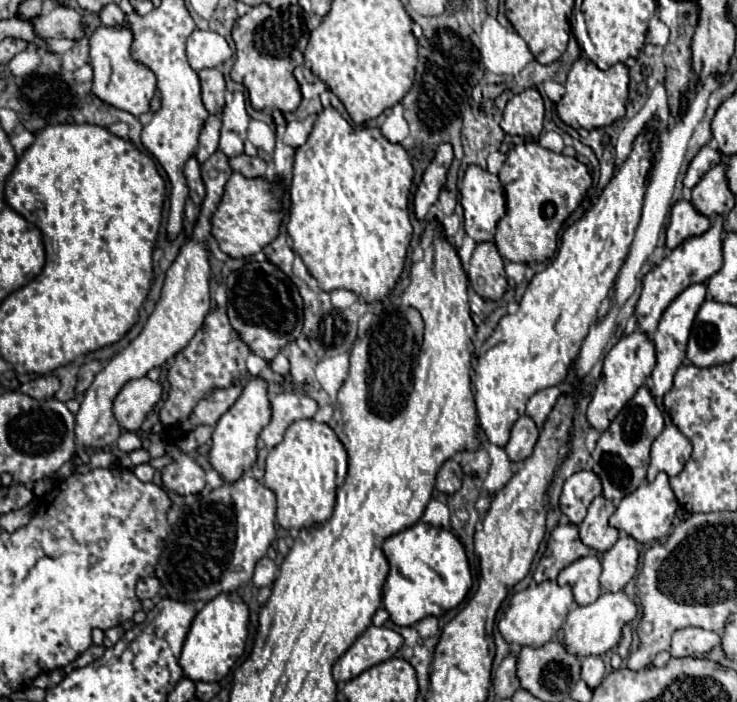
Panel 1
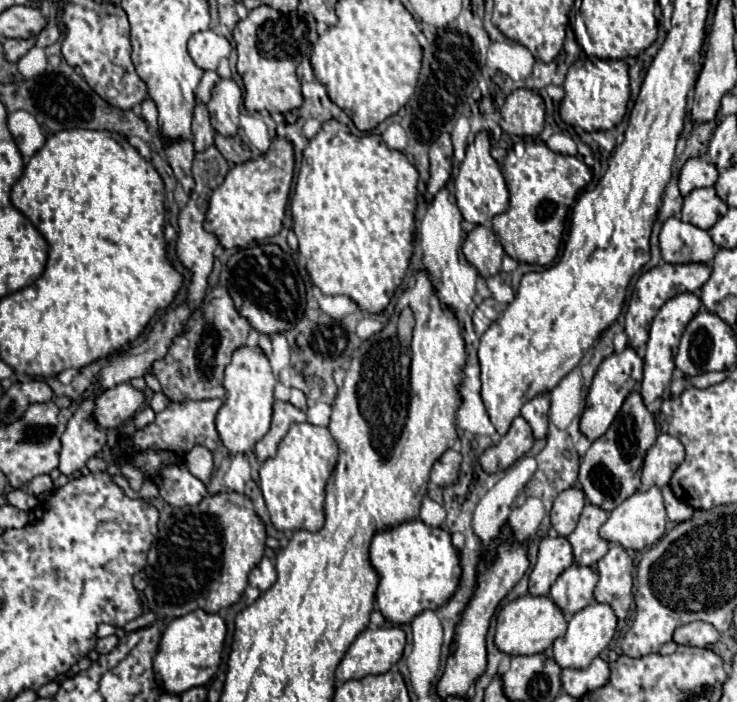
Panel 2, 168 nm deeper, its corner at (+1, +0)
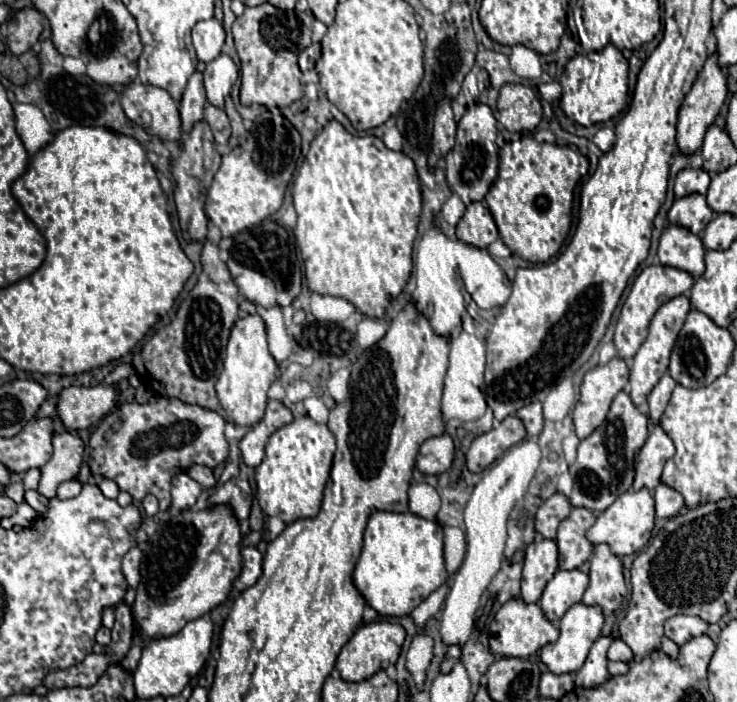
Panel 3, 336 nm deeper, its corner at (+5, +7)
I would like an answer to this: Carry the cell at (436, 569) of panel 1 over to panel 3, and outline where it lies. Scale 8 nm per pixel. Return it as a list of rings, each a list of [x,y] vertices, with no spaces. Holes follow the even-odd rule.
[[[374,511],[364,531],[362,555],[354,569],[354,585],[384,617],[410,615],[420,601],[446,581],[442,543],[444,531],[436,521],[416,517],[414,513]]]

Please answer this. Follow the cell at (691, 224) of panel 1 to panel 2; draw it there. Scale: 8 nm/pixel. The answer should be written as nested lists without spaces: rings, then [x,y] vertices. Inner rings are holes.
[[[672,216],[662,226],[660,250],[668,264],[710,264],[714,256],[714,242],[706,230]]]

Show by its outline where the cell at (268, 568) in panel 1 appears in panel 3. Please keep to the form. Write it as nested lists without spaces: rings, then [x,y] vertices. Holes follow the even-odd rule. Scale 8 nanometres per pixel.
[[[244,547],[242,559],[244,559],[244,567],[242,567],[242,573],[240,573],[240,581],[246,587],[250,587],[258,581],[260,573],[262,573],[262,553],[256,547]]]

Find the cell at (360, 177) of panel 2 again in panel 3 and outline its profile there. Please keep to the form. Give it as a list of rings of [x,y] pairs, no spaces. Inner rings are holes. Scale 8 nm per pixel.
[[[332,119],[312,139],[310,151],[294,179],[292,199],[298,213],[294,237],[304,259],[308,289],[320,295],[342,297],[366,317],[382,317],[390,299],[402,293],[412,271],[412,245],[422,209],[414,161],[402,151],[388,149],[374,135],[356,137],[348,133]]]

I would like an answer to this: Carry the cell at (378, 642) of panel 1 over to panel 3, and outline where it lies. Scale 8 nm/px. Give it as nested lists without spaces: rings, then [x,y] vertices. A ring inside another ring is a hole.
[[[376,621],[376,623],[364,623],[358,627],[358,631],[352,635],[352,639],[342,647],[336,669],[344,681],[364,681],[372,677],[376,671],[386,669],[388,665],[396,663],[402,643],[404,643],[406,631],[402,625],[388,623],[388,621]]]

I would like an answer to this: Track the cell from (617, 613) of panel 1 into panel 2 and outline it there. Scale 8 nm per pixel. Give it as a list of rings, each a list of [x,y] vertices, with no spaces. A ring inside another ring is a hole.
[[[594,602],[590,606],[586,606],[584,610],[576,612],[570,622],[568,622],[568,630],[562,638],[558,638],[554,642],[554,660],[560,668],[588,668],[588,664],[610,644],[612,636],[616,630],[616,616],[610,608],[610,604],[600,604]]]

